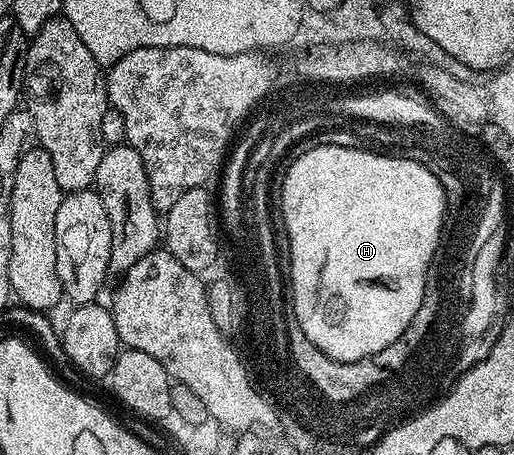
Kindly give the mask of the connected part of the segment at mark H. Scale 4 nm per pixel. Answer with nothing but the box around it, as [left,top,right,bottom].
[283,145,445,363]

